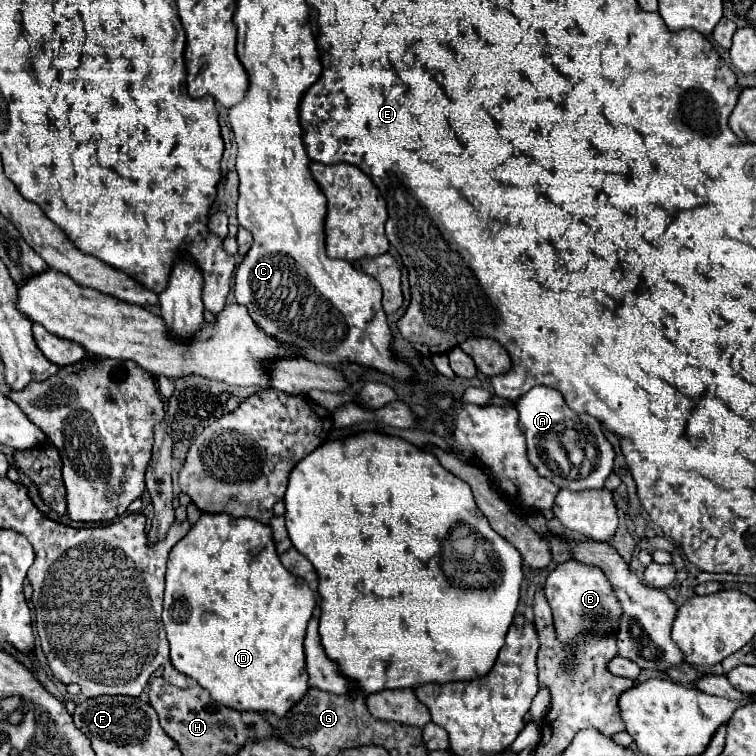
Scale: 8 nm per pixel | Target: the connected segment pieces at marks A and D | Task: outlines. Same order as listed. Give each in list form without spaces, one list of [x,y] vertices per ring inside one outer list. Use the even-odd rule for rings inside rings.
[[[534,387],[534,389],[530,389],[526,395],[522,395],[520,401],[514,403],[514,407],[518,411],[520,429],[526,437],[528,461],[534,465],[538,475],[550,479],[556,487],[570,489],[570,491],[584,491],[584,489],[604,487],[604,481],[612,473],[614,449],[608,443],[608,439],[604,437],[602,429],[598,429],[598,425],[594,427],[592,417],[586,415],[586,421],[584,421],[582,415],[576,415],[570,407],[566,407],[564,397],[552,387]],[[570,421],[584,421],[586,429],[592,429],[592,449],[596,449],[596,471],[582,471],[582,469],[578,469],[578,467],[574,467],[566,461],[566,457],[564,457],[566,451],[560,445],[560,435],[564,433],[564,429],[570,429]],[[590,421],[592,421],[592,425],[590,425]]]
[[[202,513],[200,519],[196,521],[196,525],[190,527],[190,531],[172,547],[170,557],[168,557],[168,571],[166,571],[166,591],[164,591],[164,613],[162,613],[162,621],[166,625],[166,635],[170,641],[170,659],[172,665],[192,677],[194,681],[198,681],[204,689],[210,691],[212,699],[228,705],[236,711],[272,711],[278,717],[284,717],[286,711],[300,701],[300,697],[306,693],[308,689],[308,673],[304,671],[304,635],[306,635],[306,627],[308,621],[312,617],[316,609],[316,593],[308,587],[306,581],[290,575],[276,553],[274,547],[274,539],[272,539],[272,529],[268,525],[262,525],[254,519],[242,517],[230,517],[224,513]]]

